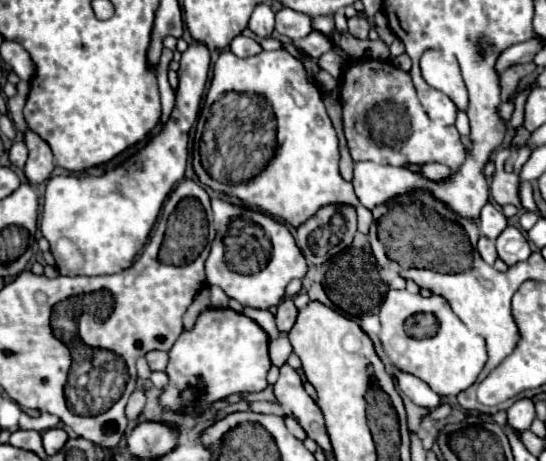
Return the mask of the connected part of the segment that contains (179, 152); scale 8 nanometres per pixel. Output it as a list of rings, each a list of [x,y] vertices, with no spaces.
[[[193,41],[181,59],[179,89],[175,91],[177,103],[171,119],[167,121],[167,127],[159,131],[147,143],[147,147],[139,149],[125,165],[118,166],[115,171],[107,171],[101,177],[59,175],[47,181],[39,229],[49,241],[51,249],[61,237],[67,237],[83,255],[81,271],[69,271],[65,265],[57,265],[57,271],[61,275],[119,273],[127,269],[135,255],[141,251],[165,197],[171,193],[177,181],[183,179],[189,129],[198,119],[209,75],[209,63],[211,55],[207,45],[201,45],[201,41]]]

